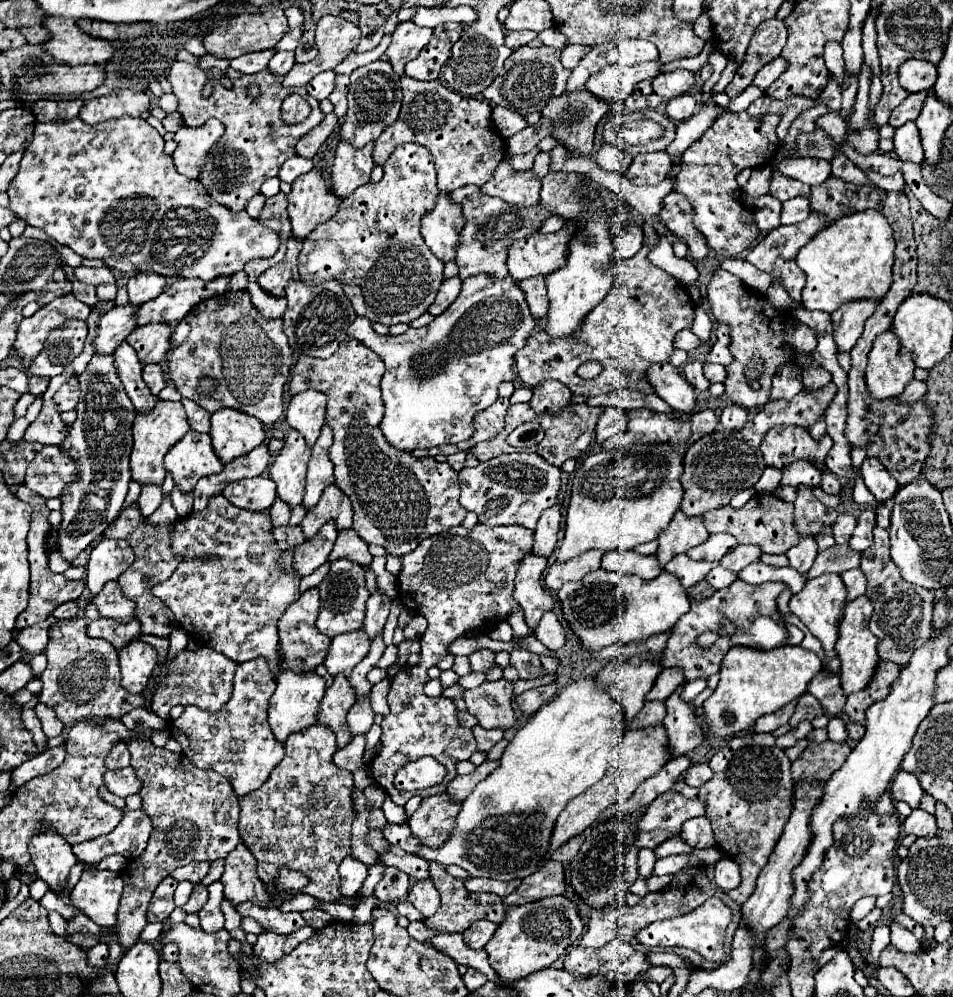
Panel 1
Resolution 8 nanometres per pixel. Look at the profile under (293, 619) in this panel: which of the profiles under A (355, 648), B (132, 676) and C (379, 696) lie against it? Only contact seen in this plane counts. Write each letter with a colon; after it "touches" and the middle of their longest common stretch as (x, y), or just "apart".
A: touches (327, 650)
B: apart
C: apart

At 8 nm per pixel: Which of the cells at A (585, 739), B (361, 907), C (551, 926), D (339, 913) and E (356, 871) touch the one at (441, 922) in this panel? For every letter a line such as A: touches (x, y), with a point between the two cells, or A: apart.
A: touches (437, 862)
B: apart
C: touches (504, 915)
D: apart
E: apart

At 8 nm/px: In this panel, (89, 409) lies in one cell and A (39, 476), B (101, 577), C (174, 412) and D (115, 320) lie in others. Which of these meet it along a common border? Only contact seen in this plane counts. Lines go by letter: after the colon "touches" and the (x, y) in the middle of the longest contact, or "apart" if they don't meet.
A: touches (76, 470)
B: touches (95, 542)
C: touches (132, 446)
D: touches (102, 355)

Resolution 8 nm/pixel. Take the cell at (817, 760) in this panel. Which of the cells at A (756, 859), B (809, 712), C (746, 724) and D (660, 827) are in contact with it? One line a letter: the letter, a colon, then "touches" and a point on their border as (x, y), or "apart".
A: touches (791, 775)
B: apart
C: apart
D: apart

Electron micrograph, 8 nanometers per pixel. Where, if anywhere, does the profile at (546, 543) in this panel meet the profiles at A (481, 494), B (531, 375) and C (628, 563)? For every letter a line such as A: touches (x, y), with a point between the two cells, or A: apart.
A: touches (542, 512)
B: apart
C: apart

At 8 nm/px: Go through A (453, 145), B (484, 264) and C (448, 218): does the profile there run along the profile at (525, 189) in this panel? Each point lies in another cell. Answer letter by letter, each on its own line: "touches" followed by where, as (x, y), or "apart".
A: touches (494, 171)
B: touches (505, 201)
C: apart

